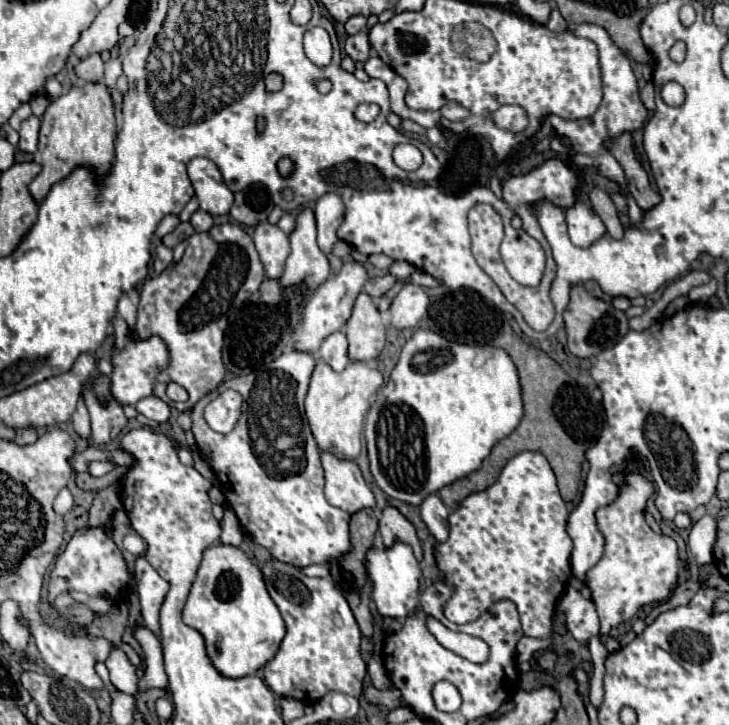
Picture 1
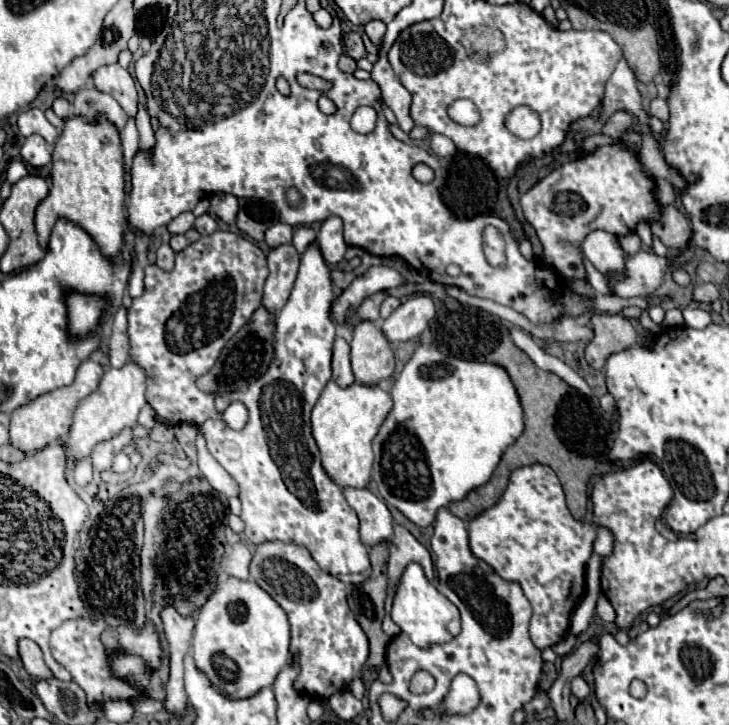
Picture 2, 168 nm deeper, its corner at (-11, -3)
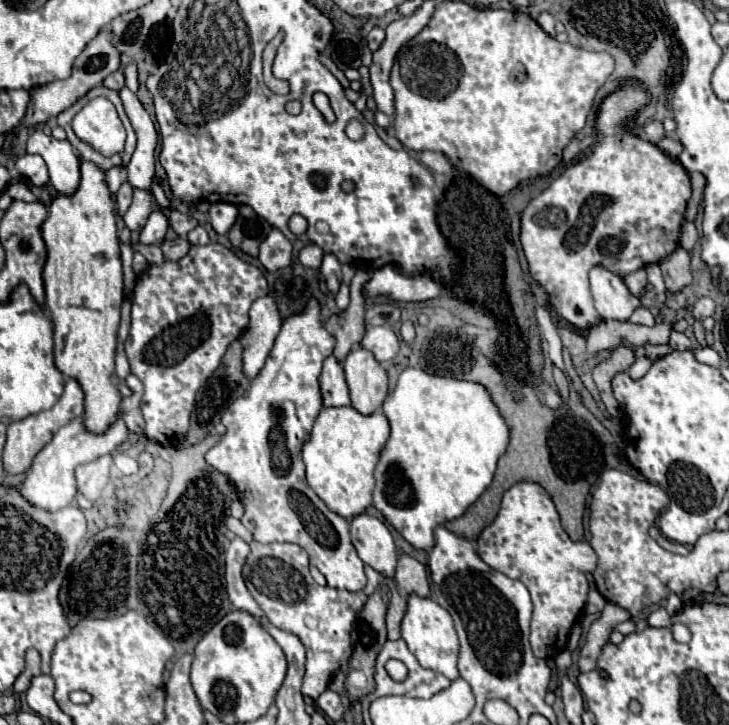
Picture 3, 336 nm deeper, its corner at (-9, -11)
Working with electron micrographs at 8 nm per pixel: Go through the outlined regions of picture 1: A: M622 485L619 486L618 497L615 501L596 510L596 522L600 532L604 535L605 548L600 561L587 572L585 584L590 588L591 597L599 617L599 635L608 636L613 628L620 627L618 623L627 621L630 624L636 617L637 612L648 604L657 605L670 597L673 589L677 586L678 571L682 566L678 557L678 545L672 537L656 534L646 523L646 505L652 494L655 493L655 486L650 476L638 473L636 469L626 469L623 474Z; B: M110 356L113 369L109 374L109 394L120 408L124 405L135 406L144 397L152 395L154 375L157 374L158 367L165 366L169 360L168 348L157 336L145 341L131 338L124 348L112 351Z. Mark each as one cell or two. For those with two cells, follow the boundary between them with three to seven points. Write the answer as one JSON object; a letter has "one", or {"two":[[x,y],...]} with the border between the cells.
{"A":"one","B":"one"}

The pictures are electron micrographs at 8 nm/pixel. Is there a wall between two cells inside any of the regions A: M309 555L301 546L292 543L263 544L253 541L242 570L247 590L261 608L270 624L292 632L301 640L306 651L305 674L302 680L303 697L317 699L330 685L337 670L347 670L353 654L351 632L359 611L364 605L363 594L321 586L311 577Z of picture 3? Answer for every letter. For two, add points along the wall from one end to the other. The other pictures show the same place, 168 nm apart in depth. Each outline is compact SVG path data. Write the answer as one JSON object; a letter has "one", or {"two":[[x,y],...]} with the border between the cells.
{"A":"one"}

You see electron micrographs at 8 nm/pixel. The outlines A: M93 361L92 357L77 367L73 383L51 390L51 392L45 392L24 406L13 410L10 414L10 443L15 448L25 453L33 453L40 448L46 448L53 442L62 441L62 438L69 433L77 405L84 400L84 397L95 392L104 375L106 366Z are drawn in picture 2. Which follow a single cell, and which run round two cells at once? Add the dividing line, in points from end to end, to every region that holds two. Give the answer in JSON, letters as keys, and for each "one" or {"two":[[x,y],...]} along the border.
{"A":"one"}

